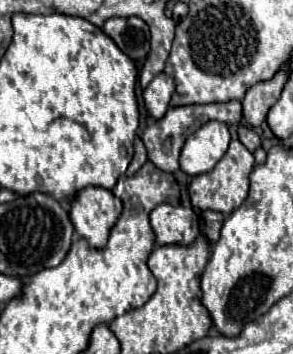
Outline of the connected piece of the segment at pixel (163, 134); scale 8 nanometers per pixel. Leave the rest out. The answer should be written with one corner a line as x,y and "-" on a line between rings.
230,100
230,102
218,102
218,104
190,104
190,106
170,108
164,118
150,122
146,126
146,130
142,132
142,142
148,150
148,160
164,172
176,172
180,168
180,164
178,164
180,150
182,150
186,138
190,136
190,128
200,126
208,120
218,120
218,122
236,126
242,122
242,104
238,100

